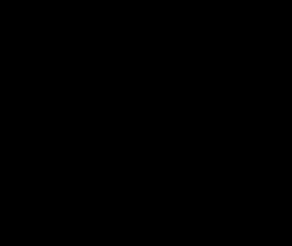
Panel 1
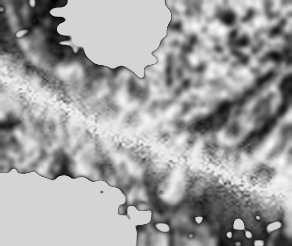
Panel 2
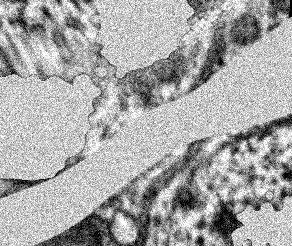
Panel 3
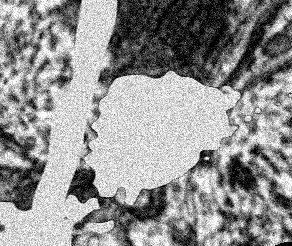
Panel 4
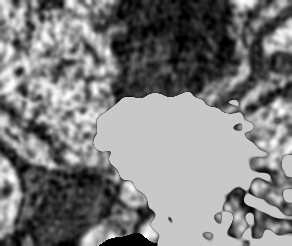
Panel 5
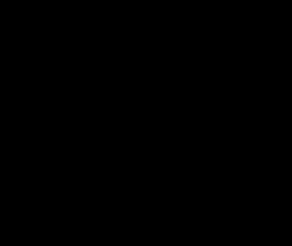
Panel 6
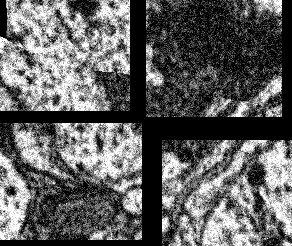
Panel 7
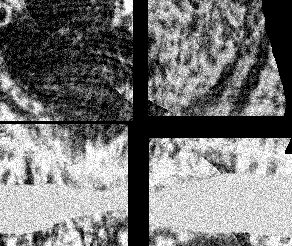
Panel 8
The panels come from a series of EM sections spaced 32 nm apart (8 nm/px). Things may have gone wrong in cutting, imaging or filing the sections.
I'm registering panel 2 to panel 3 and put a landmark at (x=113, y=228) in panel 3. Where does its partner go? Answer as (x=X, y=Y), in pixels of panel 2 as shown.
(x=185, y=186)

